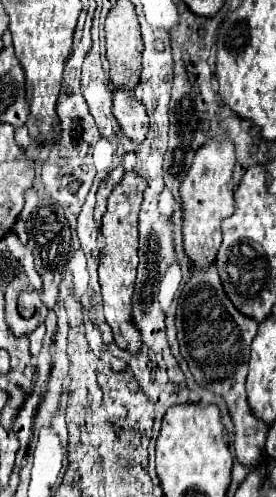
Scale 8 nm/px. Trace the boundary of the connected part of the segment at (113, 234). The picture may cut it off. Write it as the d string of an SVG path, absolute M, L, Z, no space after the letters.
M134 171L124 173L120 185L108 197L108 209L102 217L102 237L104 247L100 253L100 287L104 299L104 315L108 325L112 327L114 341L120 349L136 355L142 349L142 335L132 319L132 295L136 283L136 267L138 267L138 213L142 207L142 193L146 189L146 181Z

